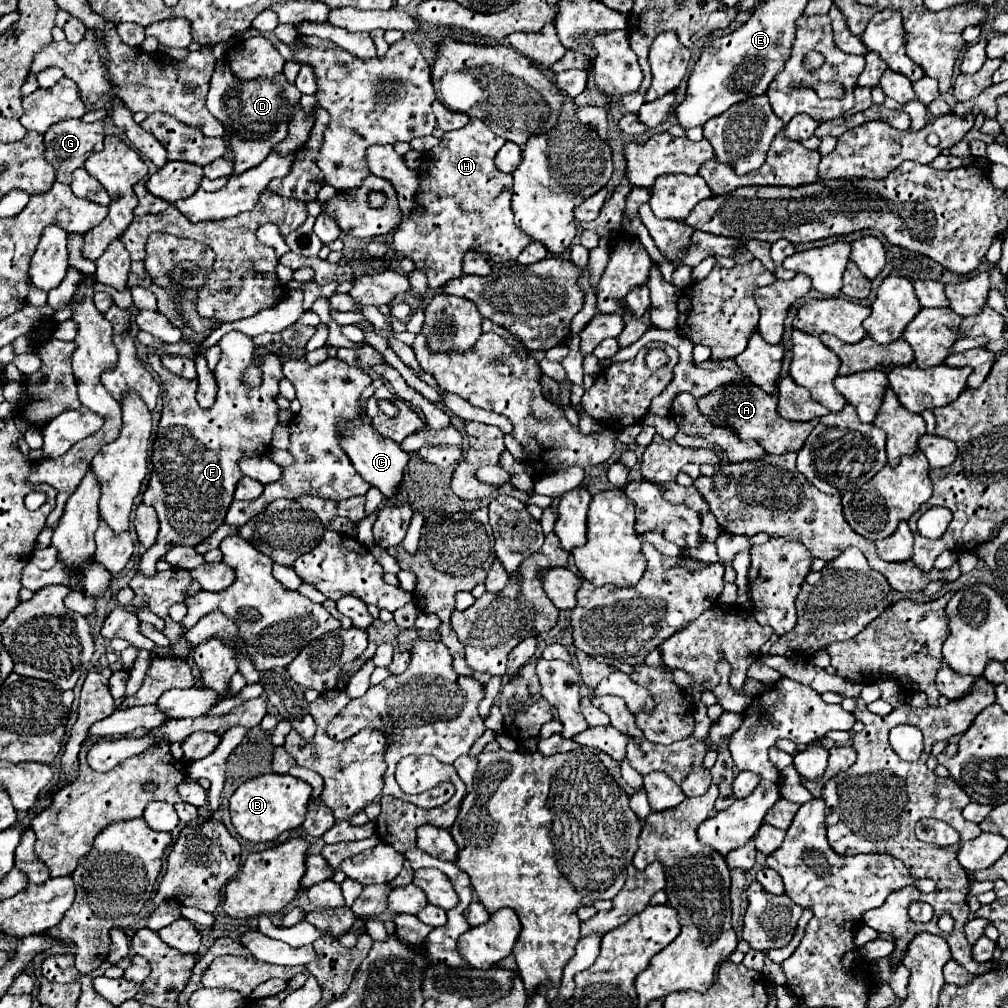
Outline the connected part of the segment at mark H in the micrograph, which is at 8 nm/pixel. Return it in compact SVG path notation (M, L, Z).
M469 119L463 129L443 133L441 143L423 155L423 163L419 167L419 189L415 201L423 207L423 213L409 215L399 223L399 229L393 235L393 245L397 253L409 255L417 269L429 277L429 287L439 289L447 281L463 275L463 257L469 251L485 253L493 263L499 261L515 261L517 255L531 243L513 223L511 211L511 187L513 177L501 173L493 159L497 151L505 145L501 137L497 137L481 119Z

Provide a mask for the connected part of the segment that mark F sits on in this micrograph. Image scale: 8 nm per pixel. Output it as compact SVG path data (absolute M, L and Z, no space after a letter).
M231 331L227 335L223 335L217 343L221 347L221 357L219 363L215 367L215 379L219 385L219 393L217 393L217 401L211 409L203 409L199 407L196 399L197 379L187 380L169 373L163 365L157 353L149 353L145 363L159 375L161 379L161 391L163 391L163 413L161 413L161 421L159 421L159 429L157 429L157 439L153 443L153 475L151 481L147 485L147 491L143 493L143 503L151 505L161 521L161 529L159 529L159 537L157 543L141 557L141 567L139 571L143 575L153 575L155 573L155 563L165 557L165 549L173 547L173 545L199 545L203 539L207 539L223 521L227 515L227 509L233 501L233 493L235 493L235 485L241 479L241 469L237 465L237 461L241 457L257 457L257 455L265 455L269 451L269 443L271 443L271 433L277 425L277 403L275 397L279 393L279 381L283 379L283 369L281 369L281 359L277 355L265 355L259 363L261 363L261 371L263 371L263 383L257 389L249 389L247 385L241 385L241 373L255 361L255 349L253 349L253 341L251 337L239 333L239 331Z

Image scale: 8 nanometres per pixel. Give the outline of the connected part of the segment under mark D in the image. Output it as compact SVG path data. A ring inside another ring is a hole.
M223 59L217 61L217 67L211 79L207 109L227 127L225 137L229 141L229 149L235 159L237 175L265 161L271 149L287 137L291 113L295 105L299 105L299 97L301 97L299 89L293 83L289 83L283 73L277 73L271 79L259 77L251 81L241 81L231 71L229 61L223 61Z

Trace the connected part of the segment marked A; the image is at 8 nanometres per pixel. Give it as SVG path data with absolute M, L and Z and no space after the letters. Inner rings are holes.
M755 385L717 387L709 395L697 399L697 405L699 405L701 413L705 413L705 417L709 417L715 425L735 429L741 439L755 439L759 445L763 445L763 449L767 453L773 453L773 455L799 451L803 447L805 439L809 437L809 433L819 423L819 419L813 419L807 423L795 423L795 421L783 419L777 411L777 397L767 397Z

